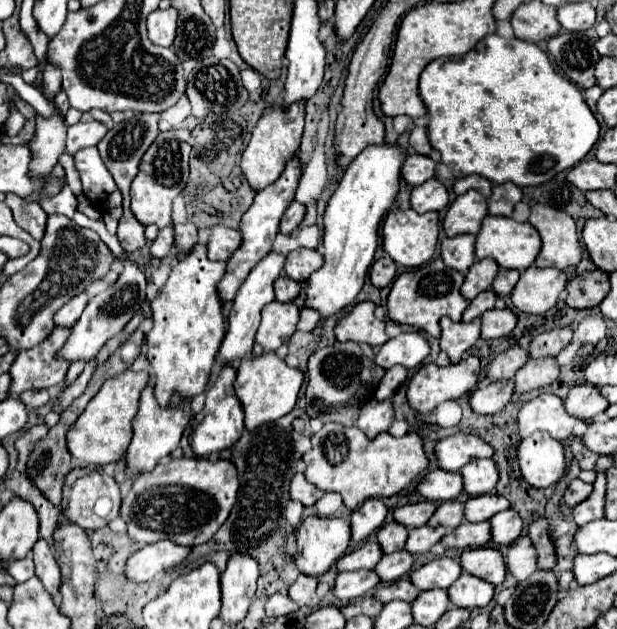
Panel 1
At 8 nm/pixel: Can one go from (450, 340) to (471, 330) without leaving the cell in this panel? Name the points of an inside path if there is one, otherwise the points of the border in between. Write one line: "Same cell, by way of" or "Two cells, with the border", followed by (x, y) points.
Same cell, by way of (458, 329)

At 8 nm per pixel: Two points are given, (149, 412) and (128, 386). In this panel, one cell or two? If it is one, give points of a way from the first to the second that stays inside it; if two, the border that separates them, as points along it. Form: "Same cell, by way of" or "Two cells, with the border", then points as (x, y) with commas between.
Two cells, with the border (125, 459), (128, 446), (132, 441), (132, 422), (136, 414), (138, 414), (140, 396), (146, 389), (146, 386), (152, 382)

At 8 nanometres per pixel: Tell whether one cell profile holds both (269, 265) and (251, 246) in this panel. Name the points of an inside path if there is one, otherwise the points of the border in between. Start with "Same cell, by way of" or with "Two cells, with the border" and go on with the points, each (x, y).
Two cells, with the border (229, 306), (234, 301), (240, 286), (242, 286), (248, 274), (250, 274), (252, 268), (273, 249)

